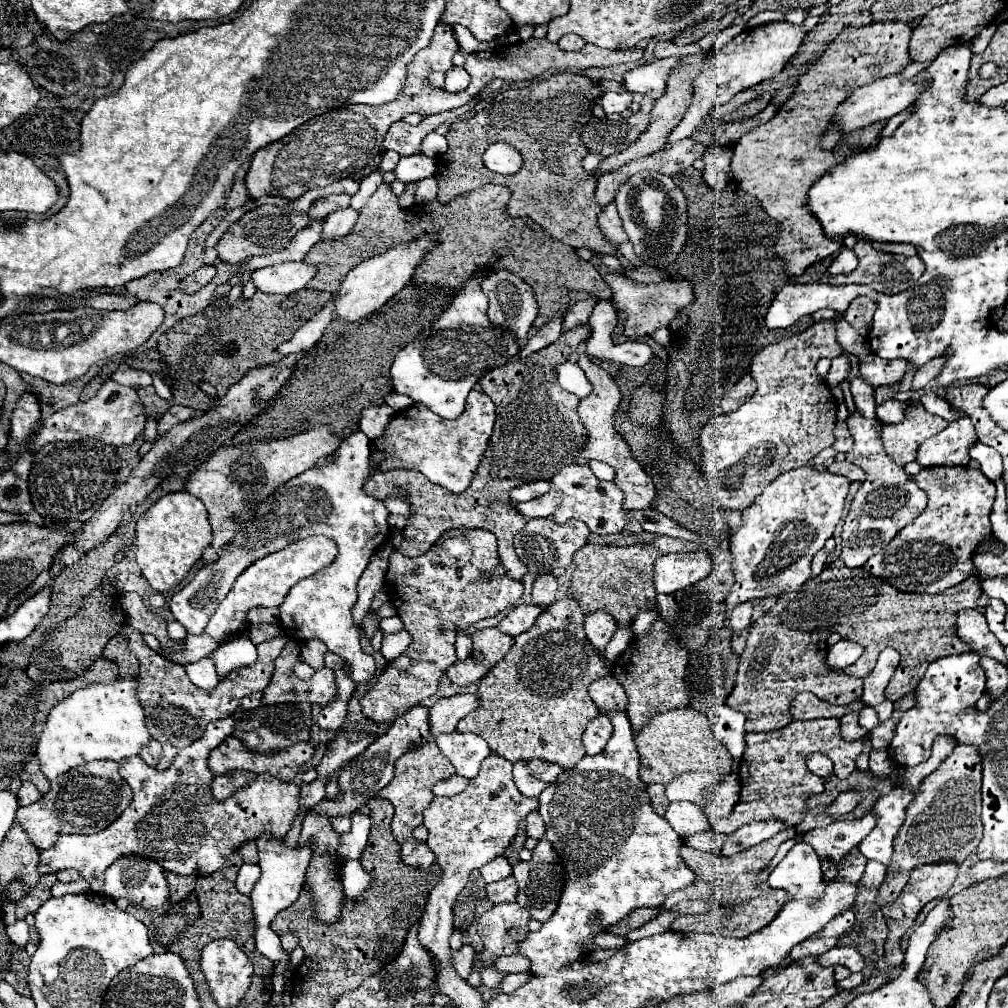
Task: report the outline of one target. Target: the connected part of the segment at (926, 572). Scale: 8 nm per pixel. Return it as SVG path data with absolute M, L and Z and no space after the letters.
M965 466L923 468L915 482L921 482L919 486L929 494L925 512L905 526L883 552L871 556L865 570L903 592L941 594L969 576L973 548L991 534L989 512L995 500L995 484L981 470Z

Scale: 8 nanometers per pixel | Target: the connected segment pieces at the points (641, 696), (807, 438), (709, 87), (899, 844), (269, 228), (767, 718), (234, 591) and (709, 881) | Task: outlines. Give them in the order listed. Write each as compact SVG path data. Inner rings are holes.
M657 620L645 636L633 638L627 650L613 662L613 676L625 688L629 698L627 716L635 732L645 728L653 716L689 704L691 696L685 686L687 660L689 660L687 650L671 634L667 622Z
M831 320L817 322L787 340L769 344L753 356L751 376L759 384L755 396L733 414L711 418L699 436L699 474L709 492L705 508L717 506L715 500L725 496L722 508L743 511L779 474L807 466L823 448L833 446L837 400L815 366L825 356L841 354L843 348L835 338L835 322Z
M771 22L771 24L757 26L757 28L747 28L745 32L735 36L729 44L725 44L715 54L715 58L711 58L707 62L705 70L695 78L695 82L693 82L695 98L693 98L687 114L679 122L679 126L669 134L667 144L691 136L695 132L695 128L705 122L705 118L717 104L725 104L735 94L739 94L747 88L753 88L759 82L769 80L775 74L779 74L785 68L787 60L793 54L797 54L805 36L807 36L807 30L801 24L791 24L791 22Z
M957 744L953 748L953 752L939 764L937 770L933 770L921 784L919 792L915 794L913 802L907 808L907 816L903 822L901 832L895 836L895 856L891 858L891 864L887 866L887 874L885 880L877 892L875 902L879 906L887 906L891 904L903 890L903 886L909 880L909 872L917 866L917 864L927 864L927 862L957 862L963 864L963 860L977 848L979 840L981 840L981 754L979 748L969 746L969 744Z
M329 194L329 196L323 196L323 198L315 200L307 212L293 210L291 206L261 206L257 210L247 212L239 222L235 222L221 236L215 250L217 250L219 258L229 262L229 264L237 264L237 262L241 262L245 258L251 258L251 256L263 256L263 254L277 252L283 246L287 246L291 242L291 238L297 232L301 232L301 228L307 228L313 220L329 216L331 212L335 212L339 208L347 208L349 200L351 200L349 194Z
M787 592L787 596L779 596L777 604L751 626L737 668L737 682L727 698L731 708L747 716L747 732L771 732L787 726L791 722L789 706L799 692L813 692L831 704L851 704L861 698L861 678L827 668L825 640L831 634L831 624L823 624L819 616L823 616L823 604L815 596Z
M311 536L299 542L291 542L287 548L269 554L255 564L251 564L233 584L227 598L217 606L217 612L211 616L205 632L213 639L220 640L230 634L239 634L247 628L247 612L257 606L281 606L289 590L301 580L321 568L329 566L337 556L337 544L327 536Z
M787 830L775 834L773 838L759 842L757 846L751 846L735 856L715 856L709 852L701 852L695 848L689 848L687 844L681 848L681 858L683 862L695 872L697 880L689 888L681 892L681 898L685 894L687 900L703 900L711 904L711 910L695 916L683 916L675 918L671 924L671 930L677 932L711 932L711 934L721 934L721 936L735 936L735 938L745 938L751 932L757 932L759 928L765 928L777 914L779 908L783 908L783 900L787 900L787 894L779 892L777 888L771 888L767 882L757 882L757 876L761 870L765 870L777 850L775 840L787 840ZM751 882L757 882L755 886ZM719 908L729 908L731 916L721 920L717 918Z

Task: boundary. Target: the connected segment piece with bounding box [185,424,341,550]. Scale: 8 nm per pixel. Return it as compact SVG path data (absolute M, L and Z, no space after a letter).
M317 426L307 432L271 440L271 442L247 442L241 446L223 446L211 454L211 460L201 462L195 472L185 480L185 490L197 496L209 514L209 522L213 528L213 542L215 550L223 548L237 532L231 514L247 516L251 514L249 508L255 508L263 498L277 490L277 486L285 484L287 480L299 476L307 468L315 466L319 458L327 458L339 448L341 438L331 430L331 426Z

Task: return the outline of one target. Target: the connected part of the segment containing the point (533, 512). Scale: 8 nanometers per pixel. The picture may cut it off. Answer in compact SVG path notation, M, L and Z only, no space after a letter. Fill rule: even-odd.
M549 490L547 494L539 496L539 498L531 500L531 502L519 502L519 504L515 504L515 510L521 512L527 520L531 520L531 518L549 518L553 514L553 510L557 508L559 500L561 500L559 492Z

